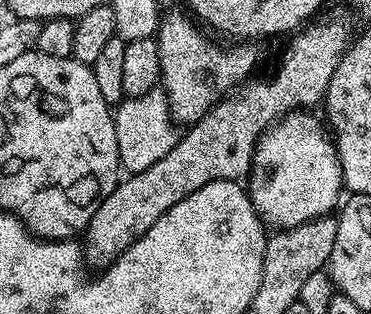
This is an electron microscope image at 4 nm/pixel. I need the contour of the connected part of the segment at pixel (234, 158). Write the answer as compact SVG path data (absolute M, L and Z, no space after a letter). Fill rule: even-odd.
M321 19L303 26L291 38L295 39L287 45L271 79L255 78L233 97L223 97L200 121L192 124L187 130L190 132L183 134L162 160L143 172L127 174L115 185L84 232L84 259L89 266L91 263L97 269L105 269L116 262L176 201L184 201L188 193L196 193L196 189L212 181L245 180L259 137L282 116L313 108L313 103L321 104L325 100L328 81L332 81L336 65L346 56L352 34L342 19Z

